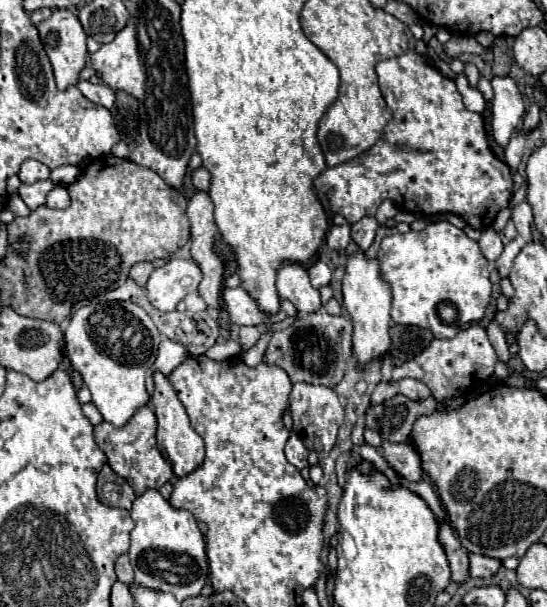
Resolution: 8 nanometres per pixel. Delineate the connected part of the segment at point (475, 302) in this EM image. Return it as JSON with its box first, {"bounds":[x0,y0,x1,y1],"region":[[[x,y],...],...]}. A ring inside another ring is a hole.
{"bounds":[377,221,491,339],"region":[[[448,221],[432,222],[423,231],[395,233],[381,241],[377,255],[381,277],[389,283],[393,301],[391,301],[391,319],[399,325],[417,325],[429,329],[437,339],[451,339],[457,331],[471,321],[481,321],[485,309],[491,301],[491,281],[489,281],[489,261],[479,251],[477,241],[469,239],[465,231]]]}

